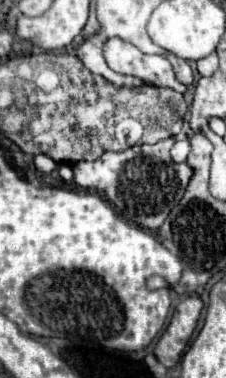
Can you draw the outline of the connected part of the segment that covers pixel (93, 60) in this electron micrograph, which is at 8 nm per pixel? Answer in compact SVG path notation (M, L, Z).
M80 46L76 54L78 54L78 58L82 60L82 64L84 64L90 72L104 76L108 82L112 82L112 84L116 84L116 86L124 86L122 74L116 74L114 70L110 70L110 68L106 66L106 62L102 60L102 52L82 52L82 46Z

